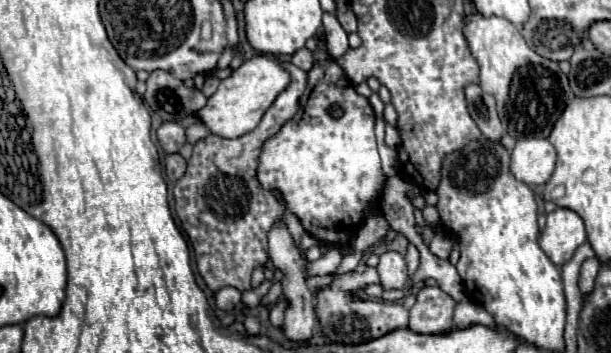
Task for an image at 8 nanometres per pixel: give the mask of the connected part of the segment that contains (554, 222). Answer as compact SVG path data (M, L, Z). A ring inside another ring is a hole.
M556 209L554 213L548 213L546 227L538 241L552 263L560 267L570 261L574 251L586 241L584 221L570 209Z

